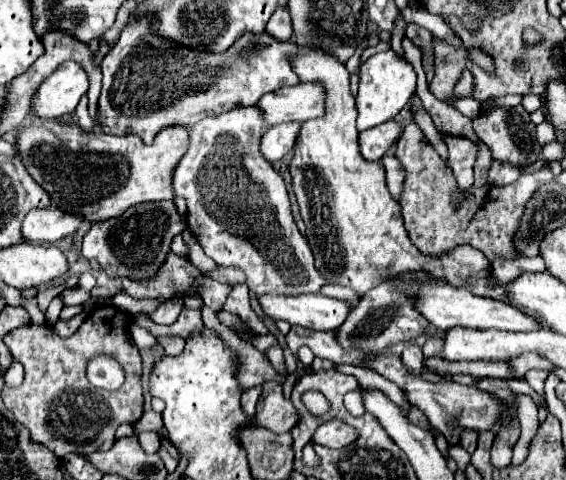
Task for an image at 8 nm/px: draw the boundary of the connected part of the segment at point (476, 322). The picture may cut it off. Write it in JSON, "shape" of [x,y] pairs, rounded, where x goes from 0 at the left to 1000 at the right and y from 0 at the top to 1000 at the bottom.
{"shape":[[[740,596],[737,608],[737,642],[744,646],[744,654],[751,654],[751,663],[772,683],[772,688],[793,688],[804,679],[818,679],[818,683],[839,683],[839,688],[860,688],[860,683],[875,683],[875,688],[896,688],[896,692],[938,692],[938,688],[952,688],[956,675],[920,650],[917,642],[892,633],[885,625],[871,625],[871,621],[850,621],[832,613],[822,600],[800,600],[800,596]]]}

